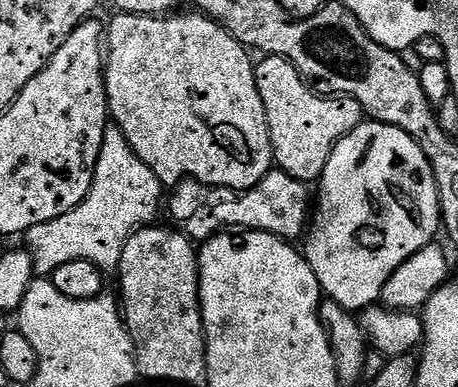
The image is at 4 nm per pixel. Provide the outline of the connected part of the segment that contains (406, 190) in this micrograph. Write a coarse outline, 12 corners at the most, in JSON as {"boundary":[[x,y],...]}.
{"boundary":[[405,129],[333,149],[305,235],[320,292],[380,302],[436,242],[439,190]]}

